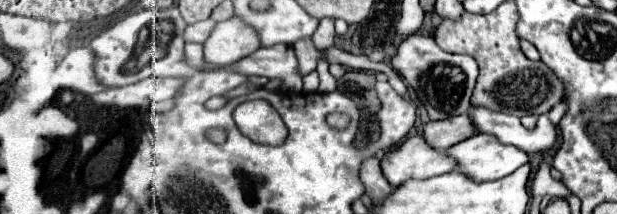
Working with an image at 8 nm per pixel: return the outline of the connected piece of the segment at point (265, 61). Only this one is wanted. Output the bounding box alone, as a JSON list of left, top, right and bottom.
[233,44,303,92]

